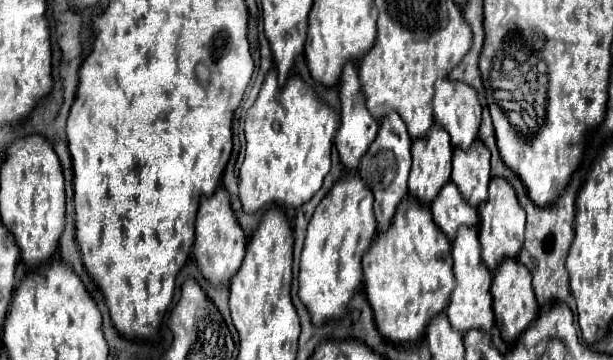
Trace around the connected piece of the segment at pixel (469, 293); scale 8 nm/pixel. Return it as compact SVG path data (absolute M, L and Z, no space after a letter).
M459 228L459 236L453 242L453 270L457 278L457 286L451 294L451 302L447 306L447 316L451 326L465 334L473 328L489 330L493 326L493 302L491 302L491 280L493 274L487 270L487 266L481 266L481 246L479 246L479 228Z

